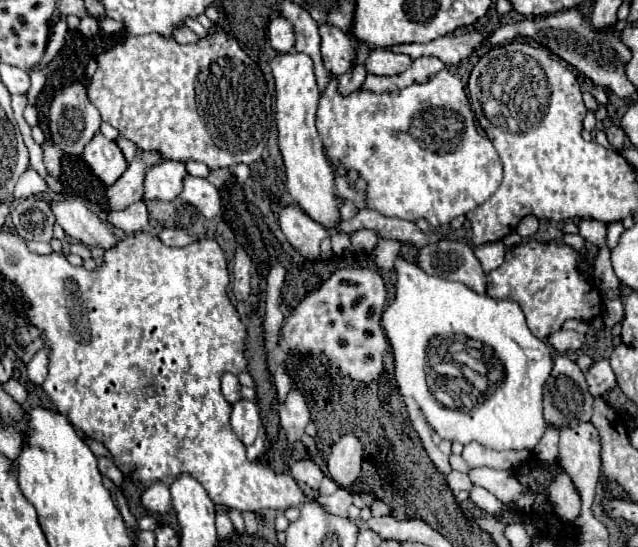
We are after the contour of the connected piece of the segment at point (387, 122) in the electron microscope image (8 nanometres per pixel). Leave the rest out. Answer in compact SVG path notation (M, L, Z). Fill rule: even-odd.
M441 70L437 72L435 76L431 76L427 82L421 82L421 84L411 84L407 88L403 88L401 92L385 92L385 94L373 94L373 92L353 92L351 96L341 96L337 92L337 78L331 80L331 84L327 86L327 90L321 94L319 98L319 110L317 110L317 130L323 138L323 144L329 146L329 156L331 158L337 158L341 160L349 170L357 170L361 178L367 180L367 208L371 210L377 210L385 216L395 216L395 218L403 218L403 220L419 220L419 218L425 218L431 226L443 226L443 224L449 224L453 218L457 216L463 216L471 210L475 210L479 204L483 204L501 184L501 162L499 162L499 156L493 148L493 144L479 136L477 134L477 128L475 128L475 116L471 112L471 106L469 106L469 100L467 100L467 94L465 94L465 88L463 88L463 82L451 74L449 70Z

